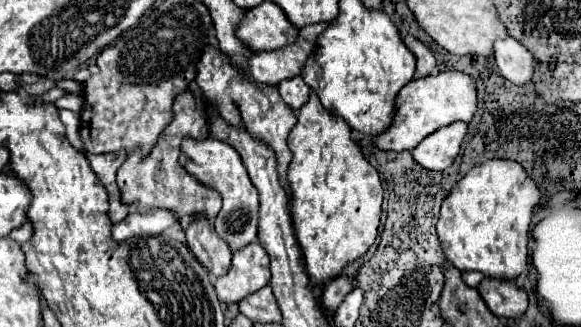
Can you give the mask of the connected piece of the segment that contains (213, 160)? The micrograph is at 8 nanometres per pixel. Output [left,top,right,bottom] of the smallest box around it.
[180,138,258,250]

